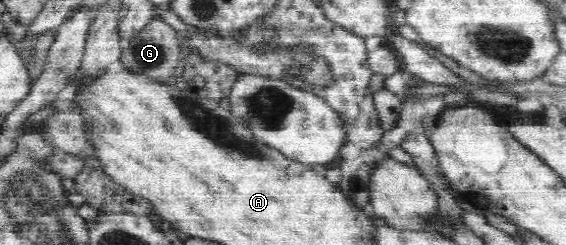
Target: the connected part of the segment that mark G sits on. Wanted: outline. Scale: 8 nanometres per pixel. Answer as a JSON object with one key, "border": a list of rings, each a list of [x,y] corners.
{"border":[[[154,17],[134,39],[130,39],[129,45],[121,53],[120,60],[128,74],[144,76],[156,84],[165,85],[174,77],[174,68],[180,53],[182,51],[174,28],[160,18]]]}

